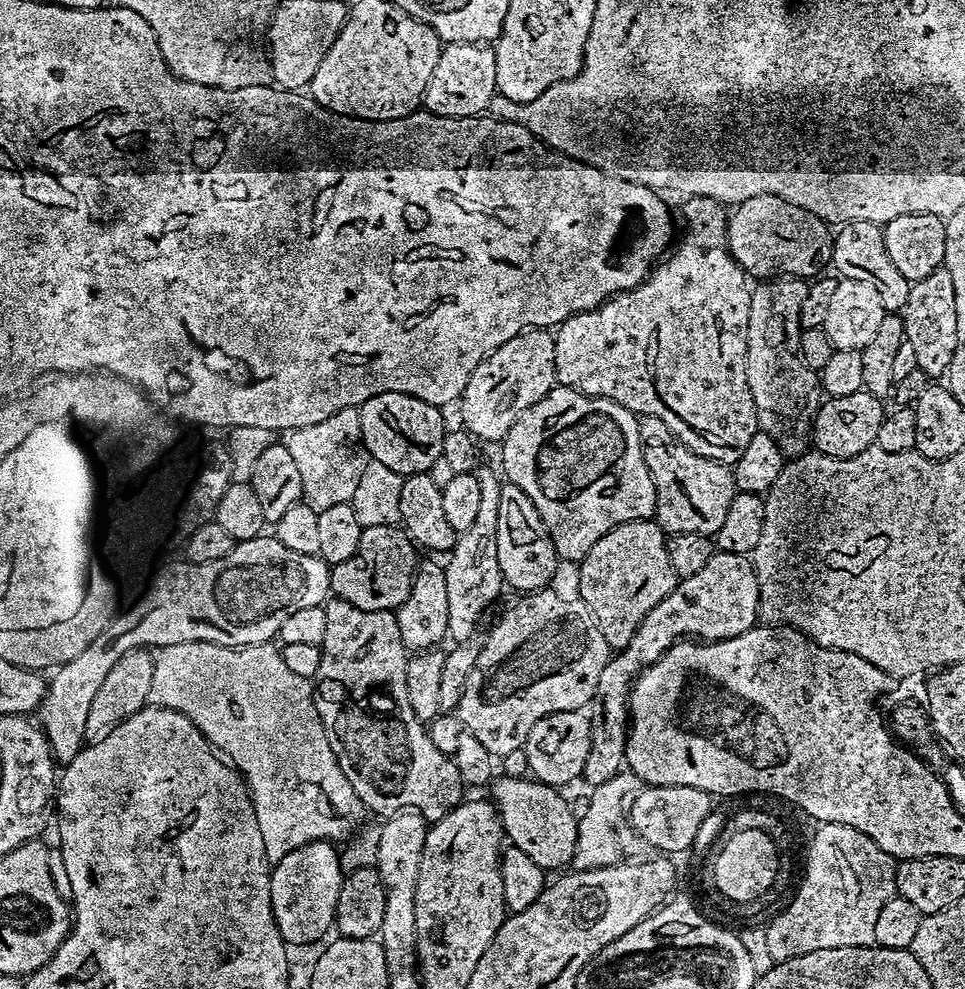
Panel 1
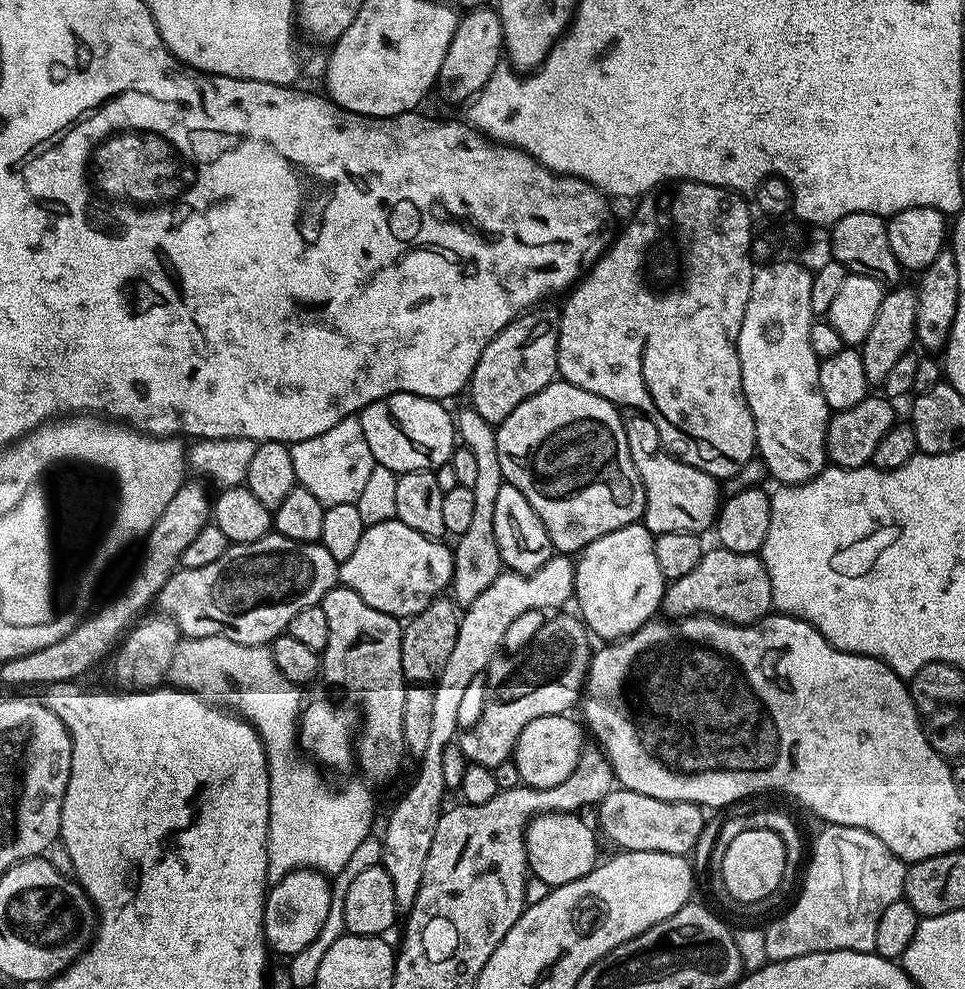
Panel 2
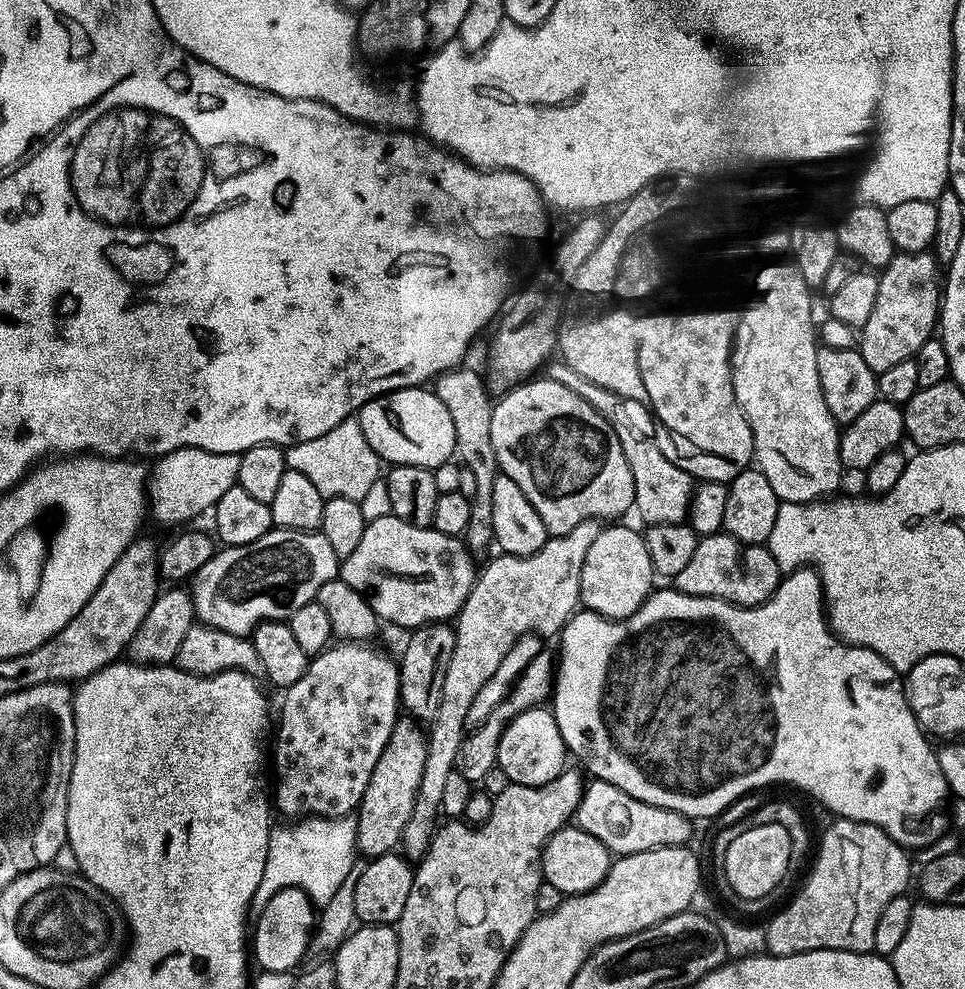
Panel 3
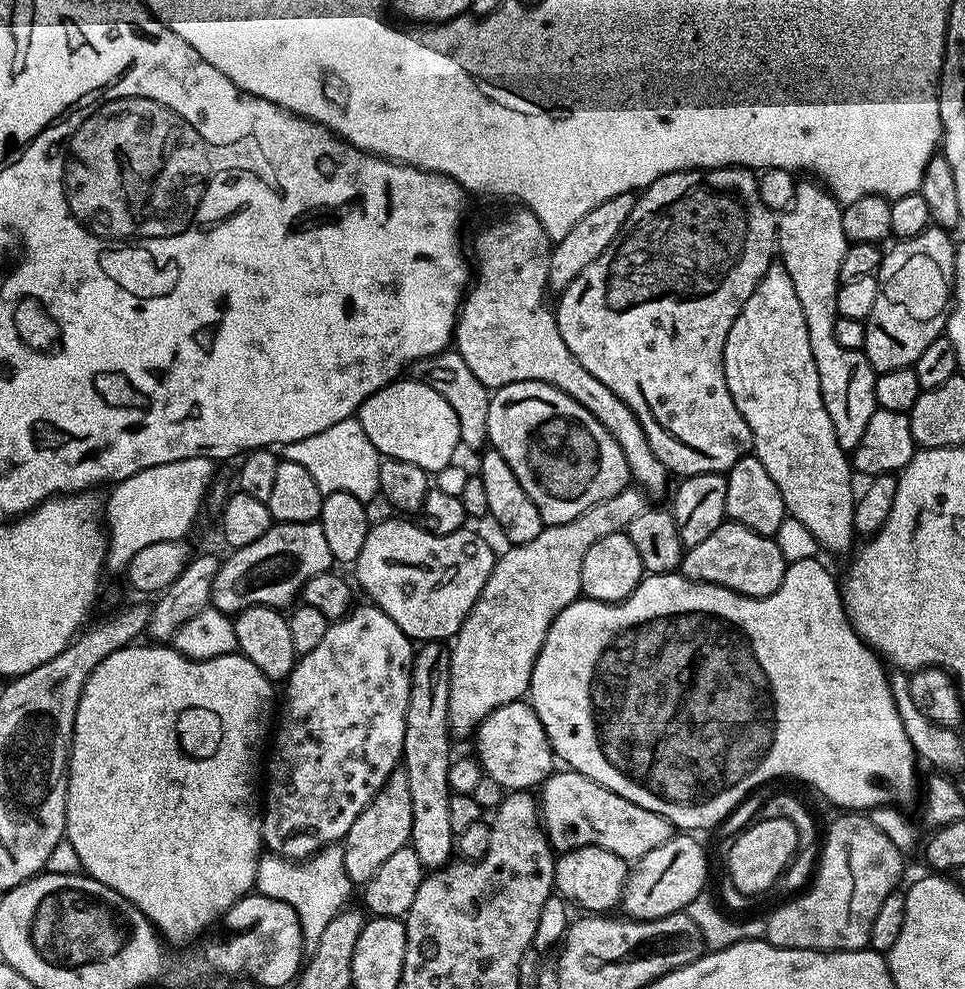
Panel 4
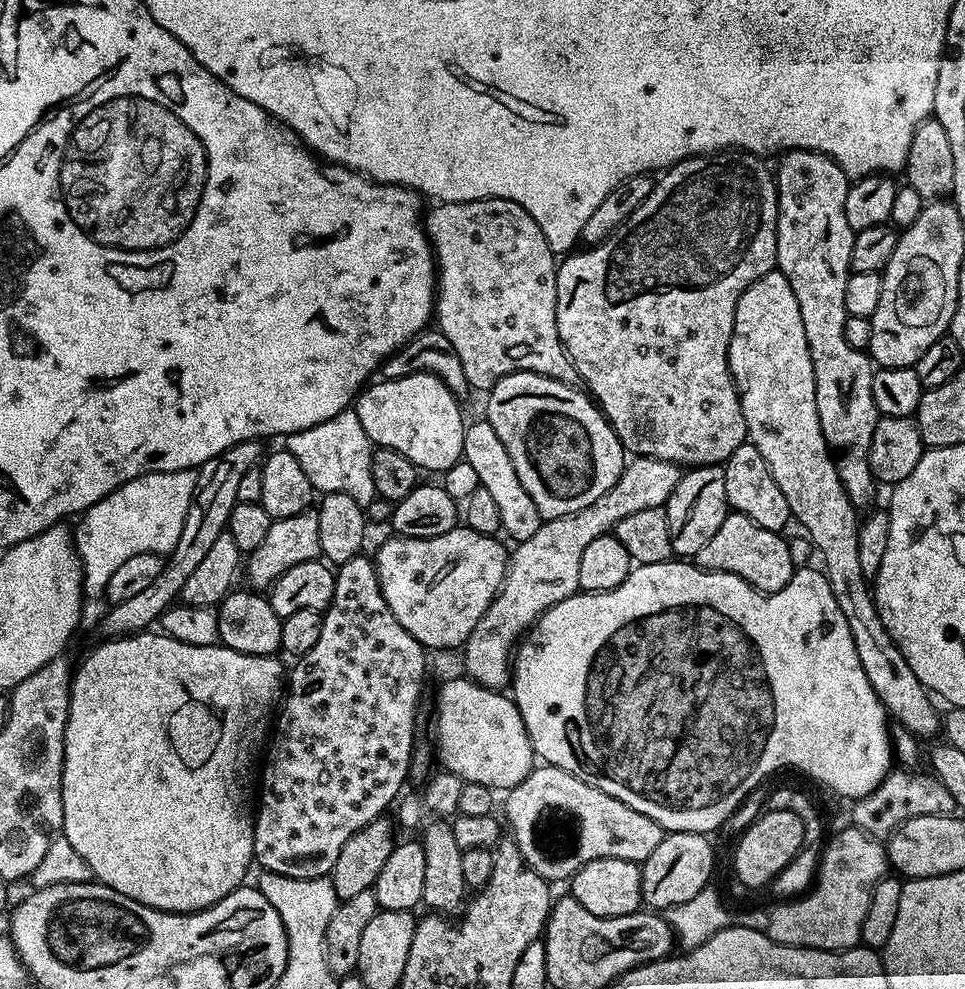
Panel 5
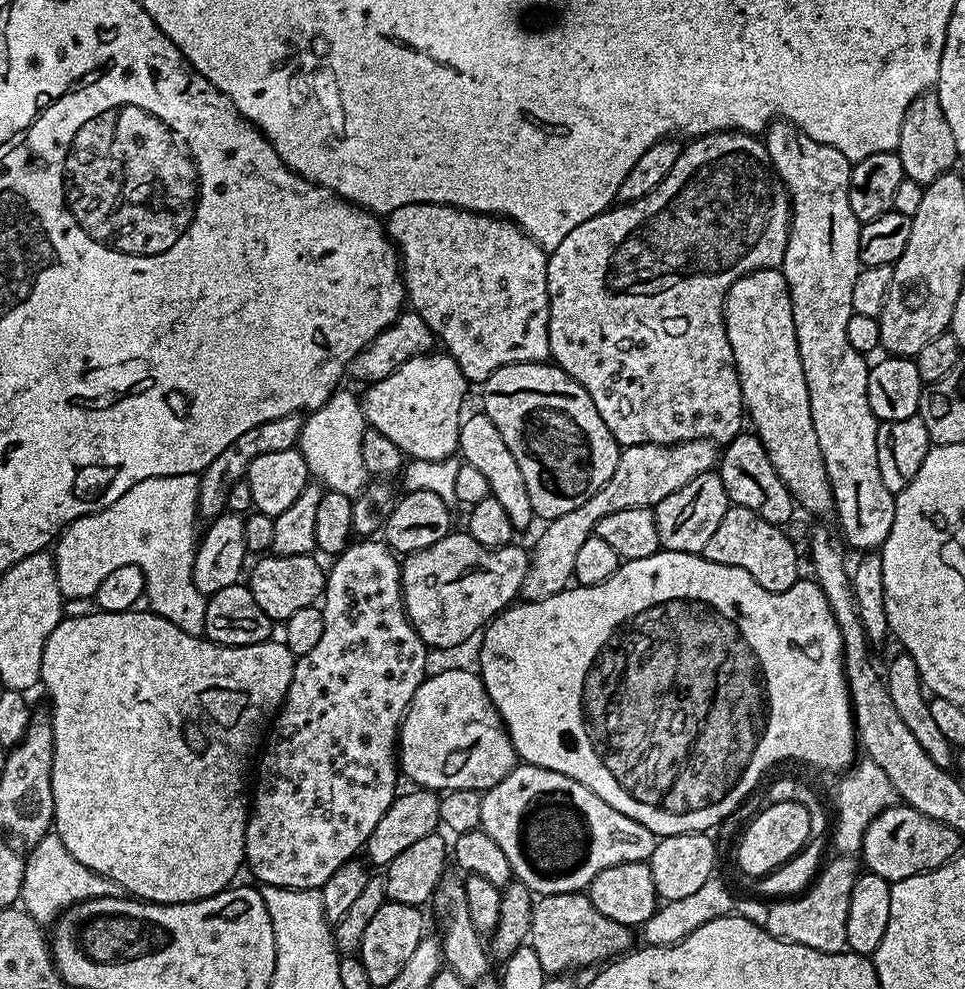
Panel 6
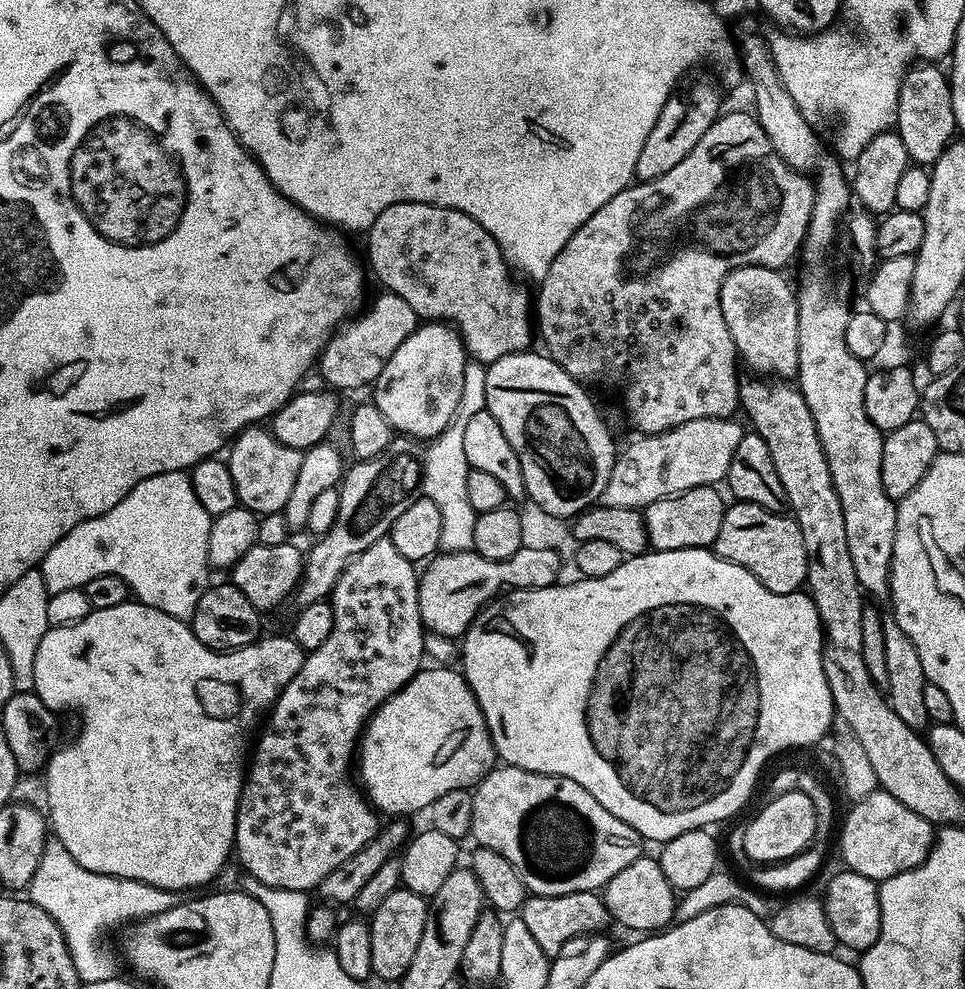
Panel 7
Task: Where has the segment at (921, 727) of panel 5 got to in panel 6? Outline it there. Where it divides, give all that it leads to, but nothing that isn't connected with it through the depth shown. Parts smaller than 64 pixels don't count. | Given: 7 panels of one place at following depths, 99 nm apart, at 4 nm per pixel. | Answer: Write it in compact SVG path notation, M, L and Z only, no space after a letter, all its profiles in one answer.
M779 267L763 268L738 278L724 300L724 325L736 359L736 373L740 375L747 419L753 424L751 427L759 436L778 478L782 478L799 507L801 504L808 512L831 513L834 508L832 483L828 481L818 434L814 434L814 418L810 418L810 394L806 390L806 374L798 354L792 300L788 296L788 283L783 271Z

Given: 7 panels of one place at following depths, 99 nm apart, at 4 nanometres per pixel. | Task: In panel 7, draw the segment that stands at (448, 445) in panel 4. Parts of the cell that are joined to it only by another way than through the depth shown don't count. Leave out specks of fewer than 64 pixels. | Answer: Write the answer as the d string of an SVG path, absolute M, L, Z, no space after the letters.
M451 324L417 326L412 336L383 361L382 374L371 389L371 403L382 410L386 422L399 435L417 442L431 442L454 418L456 400L462 398L465 363L464 344Z

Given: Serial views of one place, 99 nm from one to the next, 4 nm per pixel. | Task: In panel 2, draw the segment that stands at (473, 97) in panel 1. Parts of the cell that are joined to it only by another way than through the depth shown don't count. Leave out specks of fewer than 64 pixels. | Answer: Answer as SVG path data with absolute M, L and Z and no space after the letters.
M481 6L465 11L459 17L454 38L450 38L450 46L446 50L446 58L442 62L438 92L441 92L452 104L471 101L473 96L478 96L496 73L502 60L504 35L500 13L495 7Z

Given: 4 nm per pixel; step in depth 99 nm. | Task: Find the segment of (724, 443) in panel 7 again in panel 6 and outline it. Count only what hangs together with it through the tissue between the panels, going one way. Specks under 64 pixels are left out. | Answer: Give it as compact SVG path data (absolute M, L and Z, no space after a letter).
M691 440L682 444L643 444L630 446L620 453L620 461L616 473L578 510L570 510L570 514L562 514L558 518L547 521L543 525L544 533L536 540L536 545L530 548L528 573L524 579L523 595L529 601L542 600L563 592L574 580L574 562L578 549L586 538L594 535L596 524L602 522L614 510L627 508L652 508L662 502L674 490L682 490L686 482L698 478L698 474L711 472L718 464L718 448L711 442Z

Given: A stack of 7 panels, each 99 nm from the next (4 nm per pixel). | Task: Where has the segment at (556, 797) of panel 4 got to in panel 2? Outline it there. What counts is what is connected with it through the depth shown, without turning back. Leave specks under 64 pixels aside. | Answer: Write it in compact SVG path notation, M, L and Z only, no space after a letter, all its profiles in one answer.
M613 787L598 805L598 828L626 852L661 852L687 857L688 851L700 840L704 832L705 809L690 802L674 802L650 798L629 788Z

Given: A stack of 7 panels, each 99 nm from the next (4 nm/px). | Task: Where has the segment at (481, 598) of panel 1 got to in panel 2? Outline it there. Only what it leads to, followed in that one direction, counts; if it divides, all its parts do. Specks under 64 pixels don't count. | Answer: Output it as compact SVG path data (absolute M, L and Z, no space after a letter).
M464 406L460 413L455 413L454 423L459 443L470 454L474 454L474 467L478 469L478 478L471 488L474 494L474 518L466 534L462 534L455 541L452 557L454 558L454 574L450 585L451 595L455 603L467 606L498 578L502 571L500 551L494 534L494 502L498 502L498 490L506 482L502 474L502 466L498 466L498 442L496 441L496 428L478 410Z

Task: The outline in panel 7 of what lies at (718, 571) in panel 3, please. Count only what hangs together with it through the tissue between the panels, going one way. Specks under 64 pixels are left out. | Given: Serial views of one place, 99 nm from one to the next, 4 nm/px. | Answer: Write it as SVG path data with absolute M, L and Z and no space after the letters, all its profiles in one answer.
M743 502L729 503L724 509L722 530L718 530L714 551L722 559L754 574L754 578L774 594L799 592L805 587L808 578L806 542L802 542L802 530L796 519L784 512L771 512Z

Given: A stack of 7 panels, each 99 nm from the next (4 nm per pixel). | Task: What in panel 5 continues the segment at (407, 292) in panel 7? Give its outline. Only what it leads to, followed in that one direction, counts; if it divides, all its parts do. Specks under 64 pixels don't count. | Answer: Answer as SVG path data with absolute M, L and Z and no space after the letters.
M502 198L457 204L440 202L432 207L436 208L429 212L427 209L422 223L438 269L434 320L440 323L438 331L450 342L452 355L462 362L469 385L491 390L503 376L515 372L536 372L575 385L576 367L560 341L556 321L558 256L550 250L538 222L518 202Z

